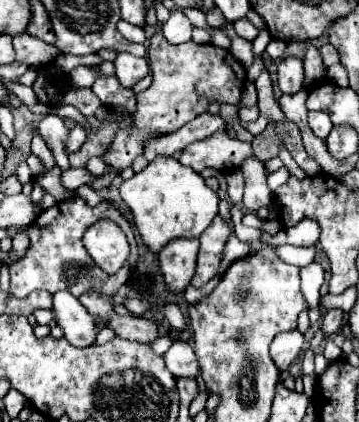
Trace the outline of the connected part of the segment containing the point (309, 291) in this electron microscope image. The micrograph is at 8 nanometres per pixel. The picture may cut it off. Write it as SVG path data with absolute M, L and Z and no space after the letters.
M309 263L307 267L301 267L301 291L305 301L309 303L309 309L319 309L321 285L323 285L323 269L319 263Z

